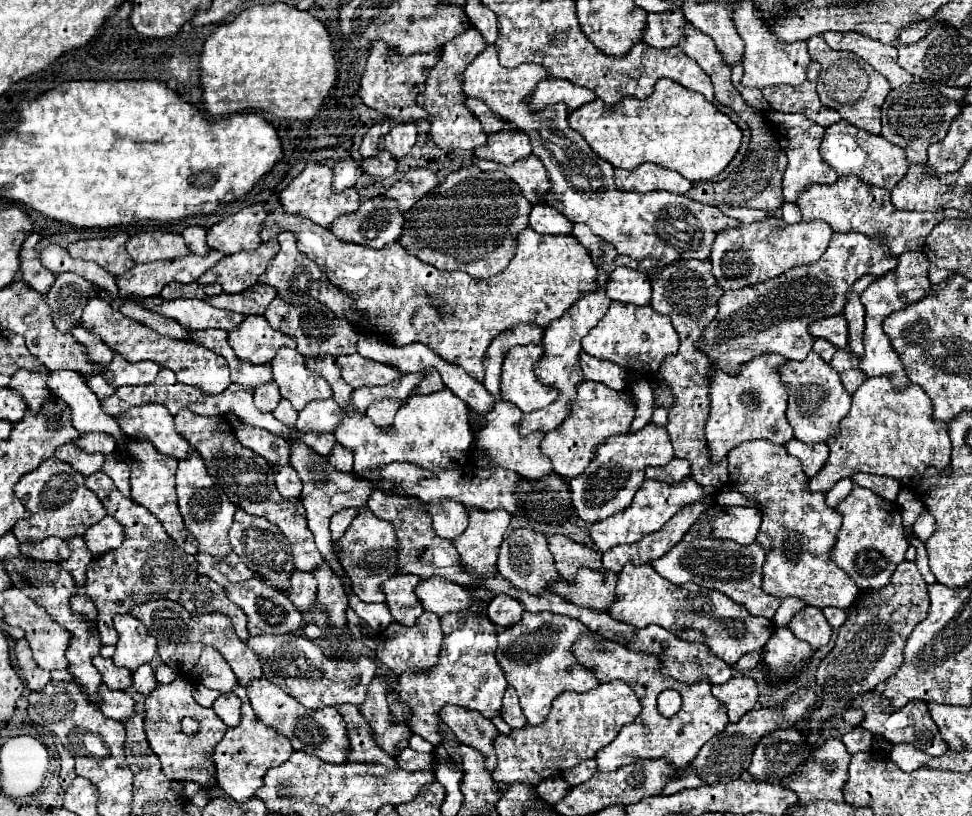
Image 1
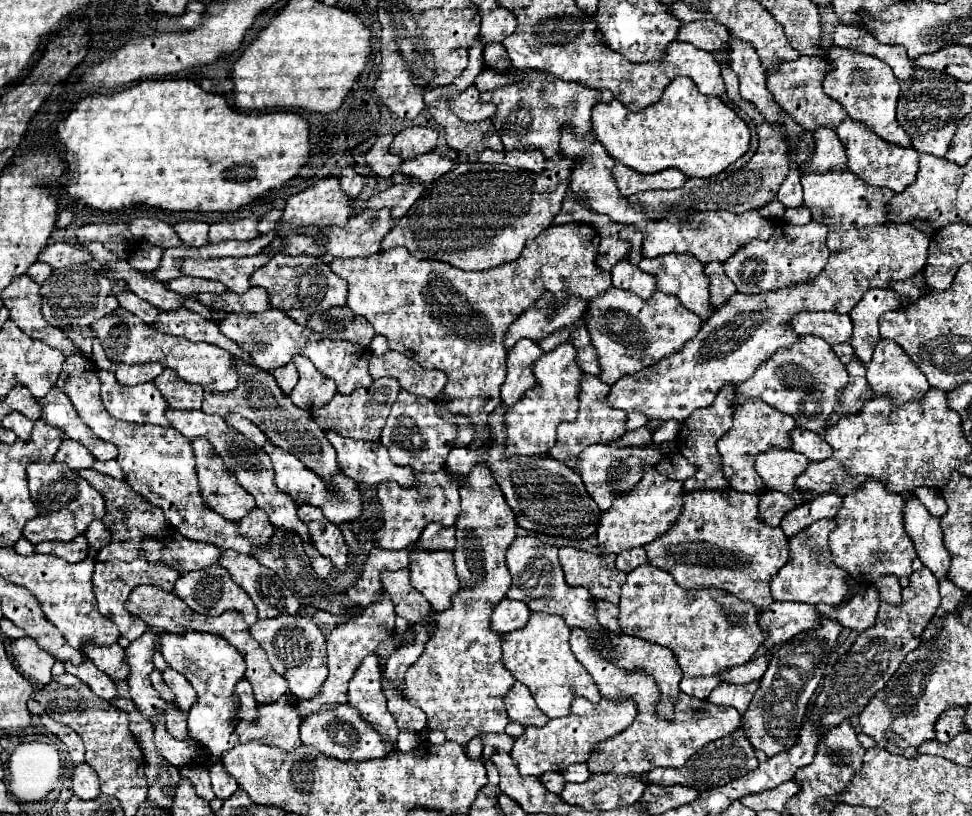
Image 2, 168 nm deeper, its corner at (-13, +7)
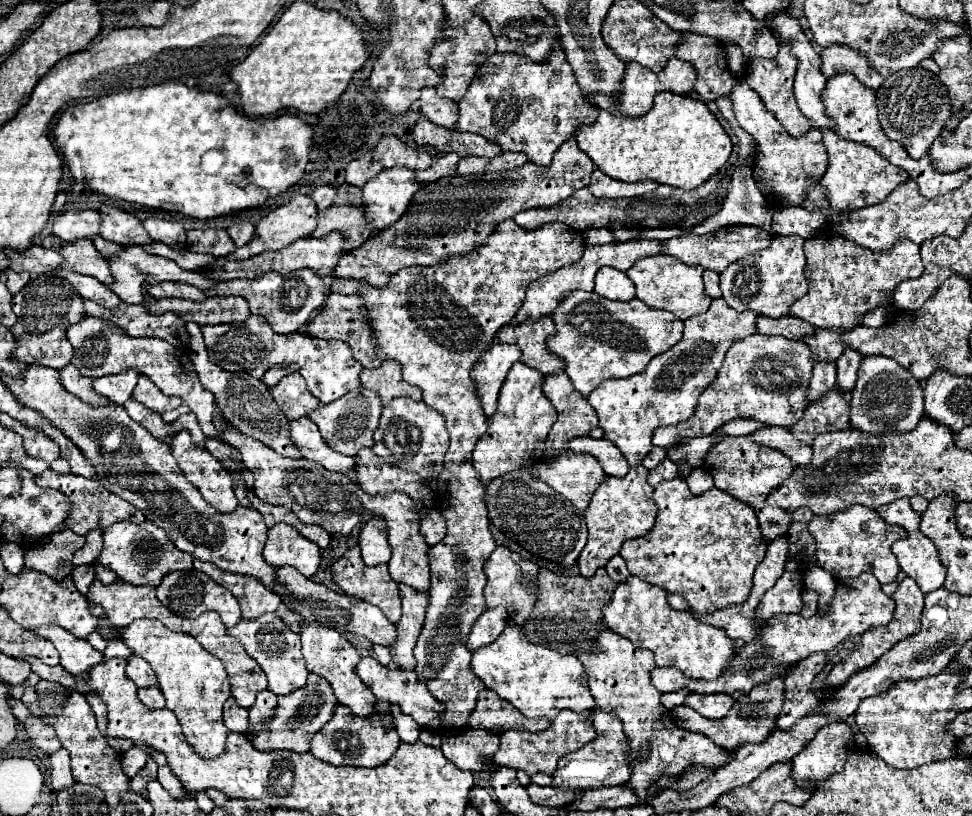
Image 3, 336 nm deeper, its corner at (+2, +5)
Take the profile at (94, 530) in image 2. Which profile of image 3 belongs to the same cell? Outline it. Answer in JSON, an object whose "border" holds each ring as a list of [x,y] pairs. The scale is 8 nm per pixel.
{"border":[[[70,530],[54,532],[52,536],[44,536],[40,544],[34,544],[32,548],[24,550],[26,568],[42,572],[60,582],[72,574],[74,570],[72,556],[82,546],[84,546],[84,536],[78,536]]]}

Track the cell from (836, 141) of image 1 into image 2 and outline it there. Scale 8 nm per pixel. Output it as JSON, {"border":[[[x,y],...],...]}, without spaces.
{"border":[[[845,118],[837,126],[837,136],[847,150],[847,166],[859,178],[873,186],[885,186],[893,192],[903,192],[911,182],[915,182],[915,174],[919,168],[919,152],[915,148],[901,148],[891,142],[883,142],[877,134],[871,134],[867,126],[859,126],[855,120]]]}

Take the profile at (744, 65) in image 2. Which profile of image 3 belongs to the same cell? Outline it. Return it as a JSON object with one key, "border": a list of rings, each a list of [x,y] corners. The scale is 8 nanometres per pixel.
{"border":[[[736,76],[736,86],[732,90],[732,106],[736,112],[736,120],[742,130],[754,136],[756,142],[756,164],[754,164],[754,180],[762,180],[766,188],[762,190],[768,206],[776,208],[790,208],[802,206],[804,194],[808,186],[816,184],[828,168],[828,156],[824,154],[824,142],[820,130],[808,130],[806,136],[792,138],[784,132],[782,124],[776,122],[772,112],[768,112],[760,100],[760,96],[750,90],[742,76]]]}

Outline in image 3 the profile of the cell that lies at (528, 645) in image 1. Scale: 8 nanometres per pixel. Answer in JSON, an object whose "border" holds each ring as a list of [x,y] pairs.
{"border":[[[508,626],[496,642],[476,650],[470,666],[488,690],[514,704],[514,708],[528,718],[554,720],[564,708],[574,712],[594,708],[594,698],[580,660],[576,656],[562,656],[550,648],[526,642],[518,626]]]}

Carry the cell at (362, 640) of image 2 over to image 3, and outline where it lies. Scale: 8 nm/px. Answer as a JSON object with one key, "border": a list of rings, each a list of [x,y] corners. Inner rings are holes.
{"border":[[[310,674],[308,684],[302,690],[296,690],[278,698],[276,712],[270,724],[264,724],[264,728],[256,728],[256,740],[250,740],[250,742],[254,744],[256,750],[262,750],[262,752],[290,750],[290,752],[304,754],[308,752],[310,740],[312,740],[312,736],[306,736],[306,734],[316,734],[332,718],[334,706],[336,706],[336,698],[334,698],[332,686],[320,676]],[[274,734],[286,734],[286,736],[274,736]]]}

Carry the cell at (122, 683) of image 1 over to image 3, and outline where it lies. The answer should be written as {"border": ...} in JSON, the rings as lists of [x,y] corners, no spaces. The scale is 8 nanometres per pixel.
{"border":[[[60,626],[34,628],[34,632],[56,646],[56,650],[60,652],[60,664],[70,674],[90,672],[96,664],[102,662],[102,654],[98,650],[94,650],[86,640],[76,638],[74,634]]]}

